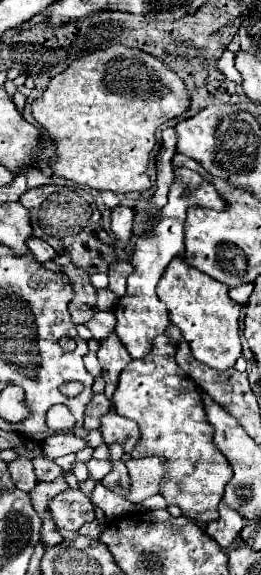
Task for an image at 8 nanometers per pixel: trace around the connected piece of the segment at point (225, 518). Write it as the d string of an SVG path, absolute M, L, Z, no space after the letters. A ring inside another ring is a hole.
M222 502L218 510L220 518L206 524L206 534L214 538L222 548L228 548L238 536L238 532L244 528L244 518L236 510L228 508L226 502Z

